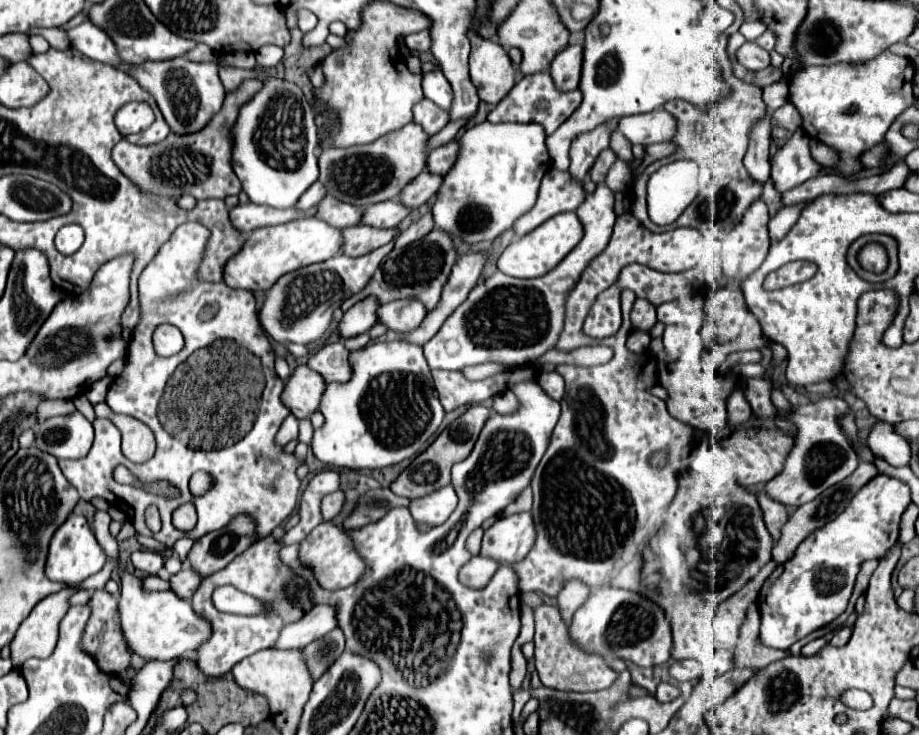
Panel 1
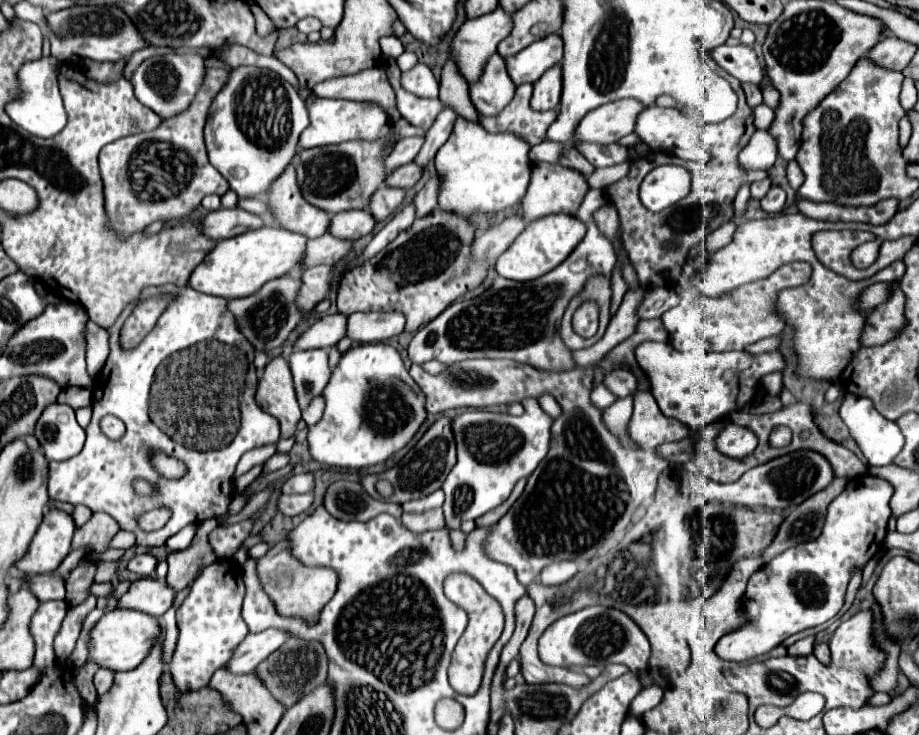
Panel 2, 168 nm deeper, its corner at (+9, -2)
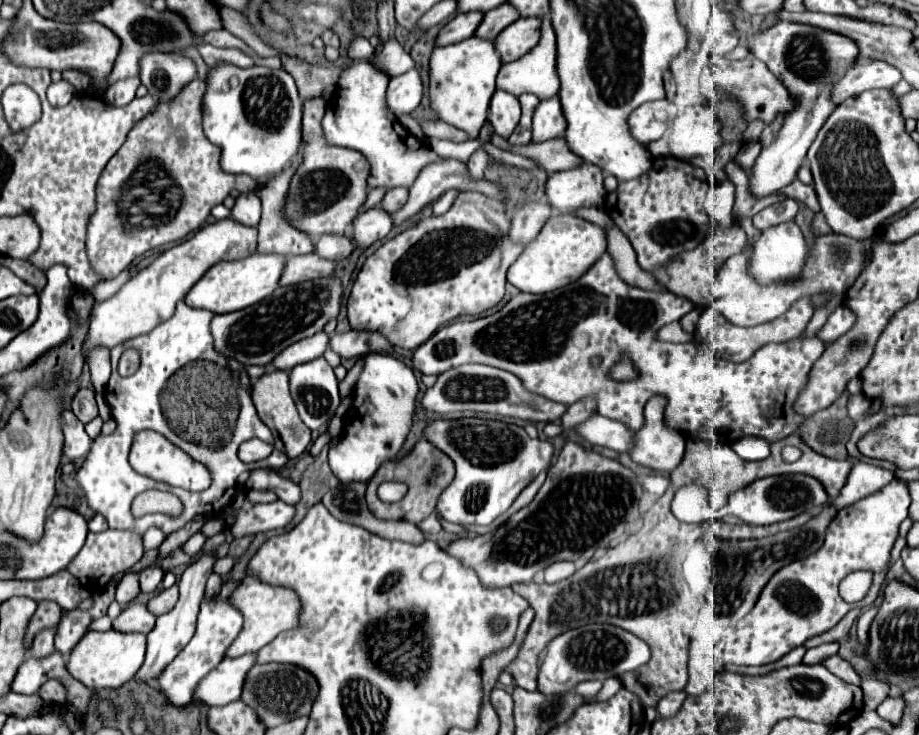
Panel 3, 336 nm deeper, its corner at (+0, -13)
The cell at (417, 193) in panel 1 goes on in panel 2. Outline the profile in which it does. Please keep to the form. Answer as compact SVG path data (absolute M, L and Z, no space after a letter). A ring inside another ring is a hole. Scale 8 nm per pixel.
M378 187L376 193L372 193L370 197L368 211L376 221L386 221L394 211L398 211L398 207L402 205L402 199L404 199L404 191Z

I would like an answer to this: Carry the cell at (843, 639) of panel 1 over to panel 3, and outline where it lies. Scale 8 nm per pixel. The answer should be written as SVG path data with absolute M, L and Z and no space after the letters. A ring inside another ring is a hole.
M829 656L825 662L823 662L823 666L829 670L829 672L833 672L833 674L837 674L841 680L845 680L845 682L851 682L851 684L859 684L859 676L857 676L857 672L851 668L851 664L847 662L847 660L843 660L841 656Z

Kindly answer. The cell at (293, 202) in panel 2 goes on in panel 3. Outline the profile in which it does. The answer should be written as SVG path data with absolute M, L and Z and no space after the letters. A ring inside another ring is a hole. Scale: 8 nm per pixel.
M297 154L293 158L293 166L287 168L281 176L277 176L277 180L269 180L265 182L261 188L255 190L255 194L261 198L263 202L263 216L261 216L261 222L259 222L259 252L275 252L275 254L285 254L285 256L295 256L295 254L309 254L313 252L313 238L305 232L301 232L299 228L293 228L293 224L285 218L285 200L287 200L287 194L289 194L289 184L291 184L291 176L293 172L297 170L297 166L301 164L303 156Z

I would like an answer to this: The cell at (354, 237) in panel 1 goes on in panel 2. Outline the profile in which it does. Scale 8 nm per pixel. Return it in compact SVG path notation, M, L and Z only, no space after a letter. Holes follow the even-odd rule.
M322 235L318 239L310 239L306 243L304 257L300 261L300 271L314 267L314 265L336 265L348 251L352 243L350 241L340 241L332 235Z

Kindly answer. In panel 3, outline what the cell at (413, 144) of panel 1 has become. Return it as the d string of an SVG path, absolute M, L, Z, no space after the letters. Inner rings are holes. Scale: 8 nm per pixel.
M313 98L303 102L305 102L305 118L303 118L305 160L297 168L291 180L285 214L289 216L293 226L301 228L311 236L345 234L353 226L355 216L363 210L363 204L367 200L369 164L365 156L361 156L355 150L325 144L323 132L321 132L321 118L325 114L327 102L323 98Z

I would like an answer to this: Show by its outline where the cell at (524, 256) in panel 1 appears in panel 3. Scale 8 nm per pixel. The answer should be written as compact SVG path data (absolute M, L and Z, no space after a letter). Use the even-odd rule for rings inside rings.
M553 214L539 232L539 236L511 264L507 280L521 292L545 294L575 282L605 250L607 238L599 226L575 214Z

